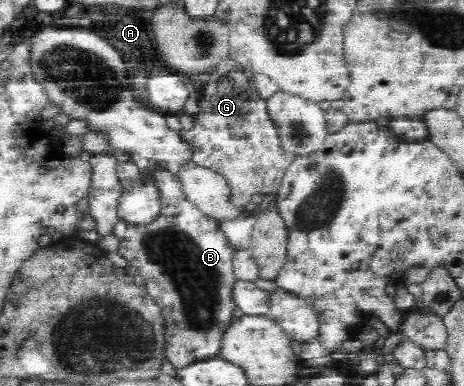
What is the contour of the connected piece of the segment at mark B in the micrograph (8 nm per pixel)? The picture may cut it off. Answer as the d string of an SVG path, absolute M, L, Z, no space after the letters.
M153 164L149 175L154 180L160 196L160 211L155 220L146 226L137 227L124 226L121 222L117 222L113 234L120 242L117 253L126 259L127 264L138 269L138 274L145 278L143 287L160 308L164 322L167 360L173 362L175 369L180 369L194 362L221 357L225 330L235 320L233 312L237 308L233 298L233 290L237 282L233 262L238 249L229 241L219 221L203 214L187 199L181 177L169 169L168 165Z

